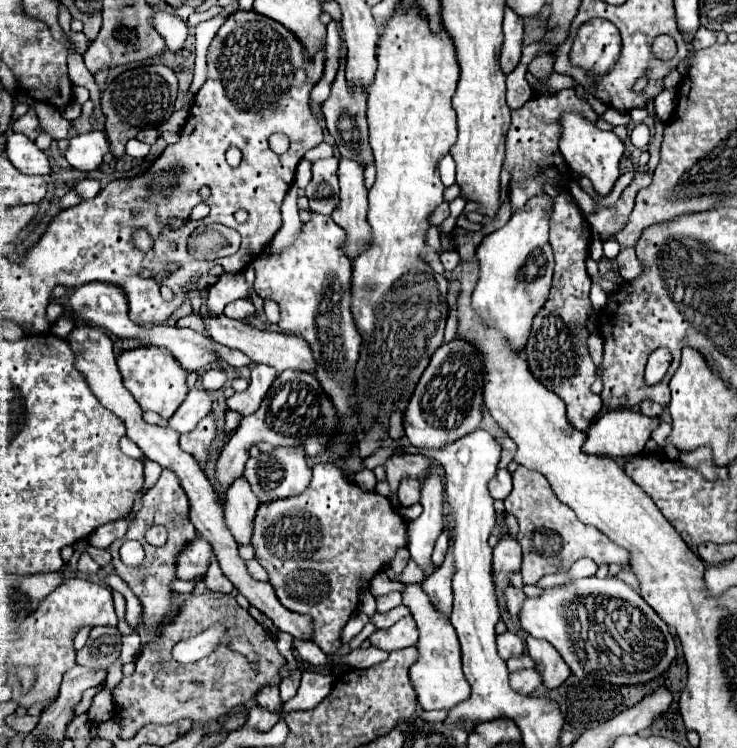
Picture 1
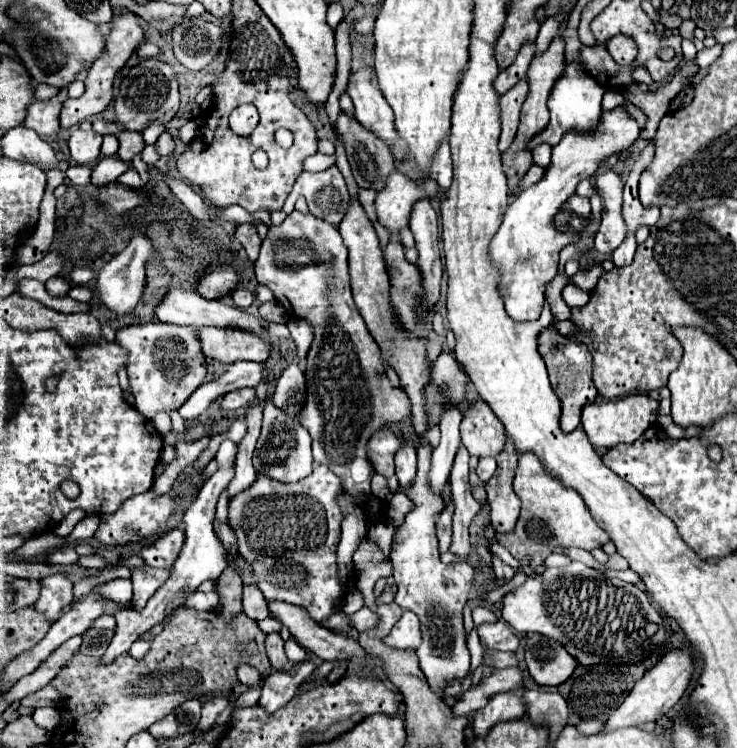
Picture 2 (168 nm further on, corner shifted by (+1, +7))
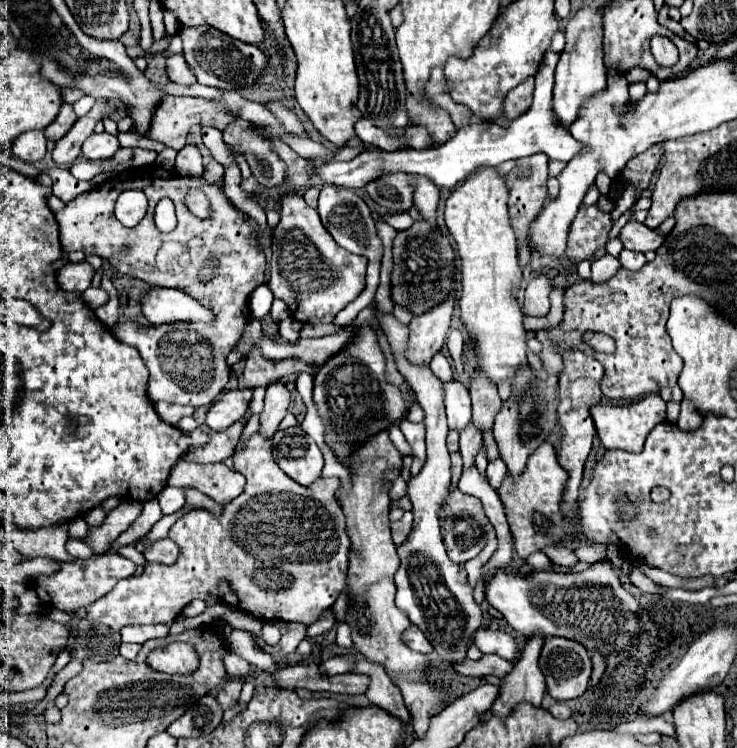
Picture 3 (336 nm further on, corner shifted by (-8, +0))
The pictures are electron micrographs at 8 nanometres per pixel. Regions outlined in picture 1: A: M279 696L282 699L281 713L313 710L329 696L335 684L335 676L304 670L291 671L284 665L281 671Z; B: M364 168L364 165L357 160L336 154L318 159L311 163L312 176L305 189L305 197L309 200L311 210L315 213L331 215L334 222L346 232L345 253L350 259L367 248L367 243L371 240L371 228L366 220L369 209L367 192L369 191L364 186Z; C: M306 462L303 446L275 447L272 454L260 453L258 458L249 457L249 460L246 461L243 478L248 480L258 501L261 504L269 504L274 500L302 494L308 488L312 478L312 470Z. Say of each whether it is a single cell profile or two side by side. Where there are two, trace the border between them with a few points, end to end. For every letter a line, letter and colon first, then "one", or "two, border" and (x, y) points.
A: two, border (301, 670), (297, 691), (290, 699), (283, 702)
B: two, border (339, 156), (336, 171), (339, 188), (338, 200), (330, 212), (331, 214)
C: one

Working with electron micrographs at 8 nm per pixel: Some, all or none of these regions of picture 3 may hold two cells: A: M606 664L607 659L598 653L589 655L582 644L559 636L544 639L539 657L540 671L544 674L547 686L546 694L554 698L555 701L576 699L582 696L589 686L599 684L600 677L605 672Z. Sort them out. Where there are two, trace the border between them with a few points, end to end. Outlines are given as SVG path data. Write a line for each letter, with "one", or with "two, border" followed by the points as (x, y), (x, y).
A: two, border (591, 655), (591, 670), (591, 685)

